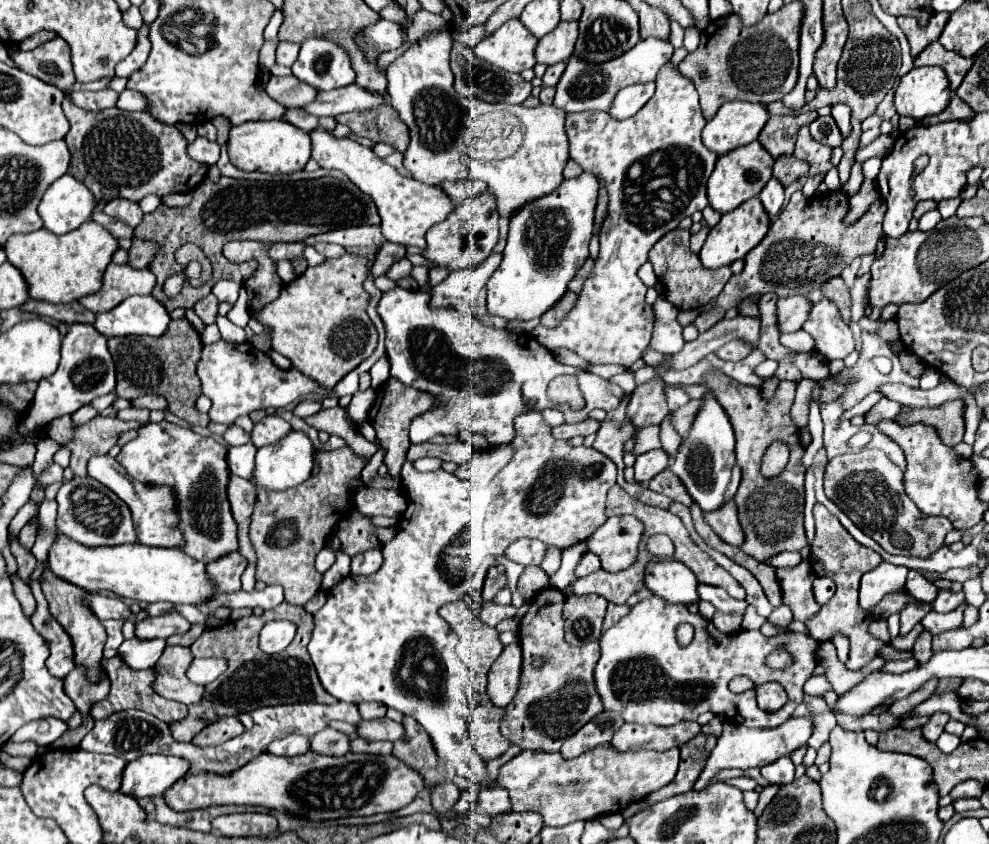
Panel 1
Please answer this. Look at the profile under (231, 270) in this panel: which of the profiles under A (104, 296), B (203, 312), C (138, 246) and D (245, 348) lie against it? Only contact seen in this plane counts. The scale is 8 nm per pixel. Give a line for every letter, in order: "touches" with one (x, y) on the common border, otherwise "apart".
A: touches (155, 279)
B: touches (201, 299)
C: touches (151, 240)
D: apart

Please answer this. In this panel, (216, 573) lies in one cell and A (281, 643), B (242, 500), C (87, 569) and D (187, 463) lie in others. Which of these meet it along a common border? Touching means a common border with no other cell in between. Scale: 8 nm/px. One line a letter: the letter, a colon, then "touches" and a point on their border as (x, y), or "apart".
A: apart
B: touches (243, 556)
C: touches (209, 579)
D: touches (222, 556)

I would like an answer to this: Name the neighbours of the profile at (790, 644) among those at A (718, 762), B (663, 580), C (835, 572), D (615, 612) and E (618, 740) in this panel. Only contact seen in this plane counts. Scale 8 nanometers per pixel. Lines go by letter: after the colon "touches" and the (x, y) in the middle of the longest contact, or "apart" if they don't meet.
A: touches (756, 726)
B: touches (670, 601)
C: touches (814, 638)
D: touches (617, 621)
E: touches (659, 725)

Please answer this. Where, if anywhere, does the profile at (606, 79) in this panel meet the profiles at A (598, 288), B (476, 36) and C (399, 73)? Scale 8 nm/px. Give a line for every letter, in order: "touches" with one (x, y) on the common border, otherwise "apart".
A: touches (588, 110)
B: apart
C: touches (559, 108)

